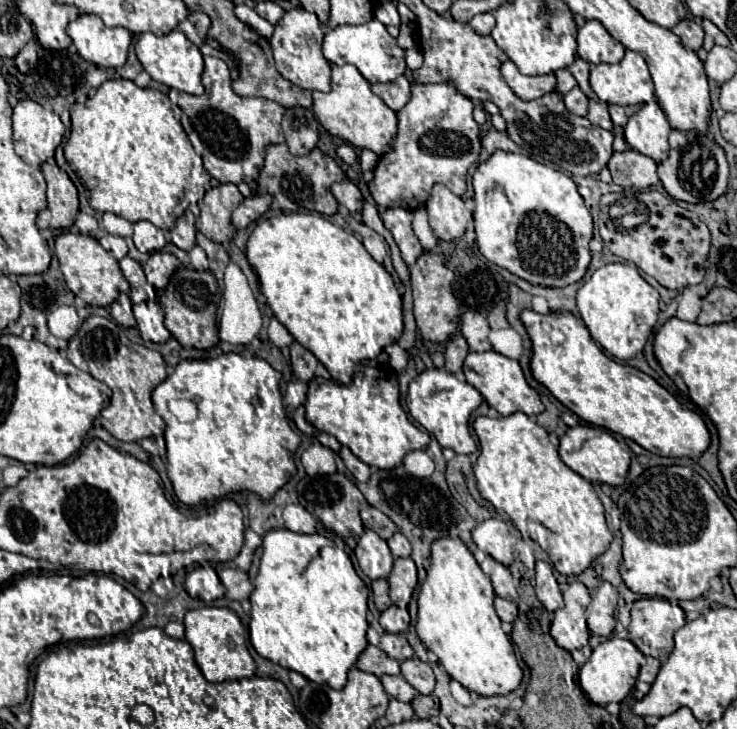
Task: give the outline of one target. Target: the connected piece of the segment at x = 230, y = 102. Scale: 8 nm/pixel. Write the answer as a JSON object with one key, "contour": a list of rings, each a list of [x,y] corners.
{"contour":[[[206,56],[204,62],[202,84],[206,92],[202,96],[180,94],[178,104],[182,108],[182,126],[212,178],[220,180],[222,184],[252,184],[264,164],[266,146],[284,142],[280,128],[284,108],[268,98],[244,98],[234,94],[230,86],[230,70],[224,60]]]}

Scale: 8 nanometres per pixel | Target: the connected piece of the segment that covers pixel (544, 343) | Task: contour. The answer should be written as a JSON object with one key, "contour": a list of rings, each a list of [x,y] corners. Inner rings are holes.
{"contour":[[[524,310],[520,320],[532,338],[534,354],[530,366],[534,378],[582,420],[630,438],[656,456],[698,460],[710,446],[710,432],[700,414],[682,408],[652,376],[608,358],[596,346],[580,318],[570,312],[538,314],[534,310]],[[552,330],[564,334],[564,340],[554,342]]]}

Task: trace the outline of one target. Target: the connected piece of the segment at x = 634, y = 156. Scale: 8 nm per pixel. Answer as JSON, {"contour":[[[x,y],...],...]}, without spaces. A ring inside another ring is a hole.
{"contour":[[[636,150],[614,152],[608,162],[608,170],[614,184],[624,188],[648,188],[660,182],[656,174],[656,162]]]}

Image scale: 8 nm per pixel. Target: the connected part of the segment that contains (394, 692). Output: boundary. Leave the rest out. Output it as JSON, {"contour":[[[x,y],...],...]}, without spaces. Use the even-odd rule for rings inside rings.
{"contour":[[[380,676],[380,682],[386,694],[400,702],[412,702],[412,698],[416,696],[416,690],[402,676]]]}

